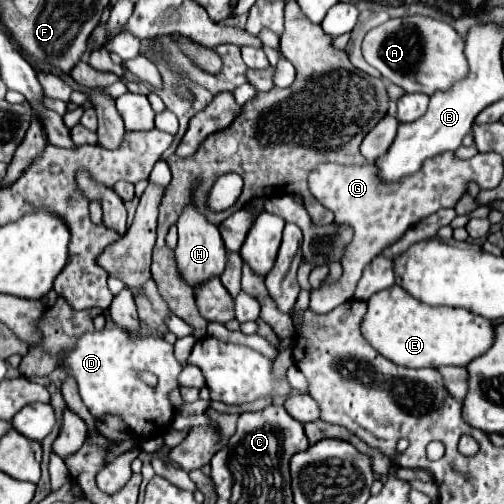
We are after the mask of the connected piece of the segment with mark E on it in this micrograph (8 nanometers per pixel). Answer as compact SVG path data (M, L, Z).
M400 286L380 290L368 300L368 312L360 324L360 332L376 352L406 368L466 366L492 346L492 324L486 318L464 308L428 306L408 296Z

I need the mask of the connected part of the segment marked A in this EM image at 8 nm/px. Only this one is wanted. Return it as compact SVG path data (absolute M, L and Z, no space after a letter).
M402 16L372 28L362 42L364 60L376 66L384 78L404 88L406 92L434 94L436 90L448 90L454 82L468 74L468 62L464 60L464 40L458 32L440 20L428 16Z

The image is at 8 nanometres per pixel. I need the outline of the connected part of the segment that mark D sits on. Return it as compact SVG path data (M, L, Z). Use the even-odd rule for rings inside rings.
M112 326L112 328L104 328L100 332L90 332L90 334L84 334L76 348L64 358L62 366L76 378L78 382L78 388L80 388L80 396L84 400L84 404L88 406L88 410L92 412L92 416L102 416L102 414L120 414L128 426L130 426L130 432L134 432L136 436L140 438L146 438L146 436L156 436L160 432L164 432L170 422L172 422L172 416L174 416L174 410L172 410L172 404L168 400L168 392L172 388L178 388L178 374L182 372L182 366L180 362L174 358L174 346L168 344L166 340L162 338L156 338L156 336L138 336L138 338L132 338L128 332L124 332L122 328L118 326ZM138 372L152 372L158 376L158 384L156 388L150 388L148 384L144 384L136 374Z

